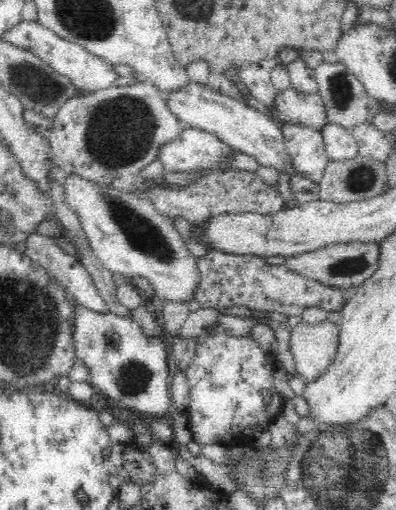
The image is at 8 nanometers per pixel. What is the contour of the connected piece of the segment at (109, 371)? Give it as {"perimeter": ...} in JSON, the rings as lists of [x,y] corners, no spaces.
{"perimeter":[[[73,301],[72,339],[75,360],[81,361],[89,371],[89,382],[107,394],[111,404],[129,408],[139,415],[161,417],[172,414],[169,378],[172,366],[167,362],[170,353],[165,340],[146,337],[133,317],[95,312],[77,301]]]}

